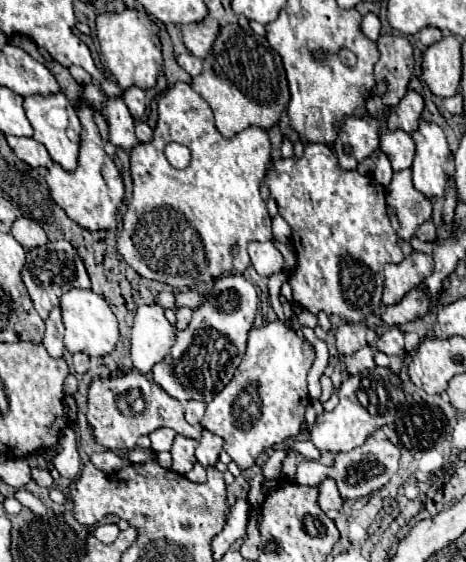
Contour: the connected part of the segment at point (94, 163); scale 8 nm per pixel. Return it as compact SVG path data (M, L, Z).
M85 86L83 90L83 100L85 106L81 106L79 112L79 120L83 124L83 132L81 132L81 152L79 152L79 166L75 172L67 172L61 170L61 166L53 164L47 172L47 184L49 184L49 192L51 198L67 212L67 216L77 222L81 228L85 230L115 230L117 228L117 212L123 204L125 198L125 186L123 186L123 178L115 166L115 162L111 160L111 156L103 150L103 140L99 136L99 130L93 122L93 110L101 108L103 102L103 92L99 90L99 86Z

